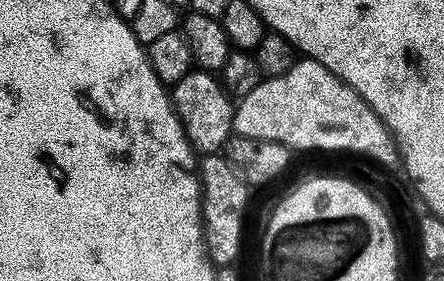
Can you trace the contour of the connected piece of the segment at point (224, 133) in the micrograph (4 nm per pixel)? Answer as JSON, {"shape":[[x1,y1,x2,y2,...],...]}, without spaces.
{"shape":[[192,69,172,85,174,111,182,123,187,141,199,156,219,154,230,140,236,106,235,100,230,100,230,97,231,92,222,79,210,70]]}

